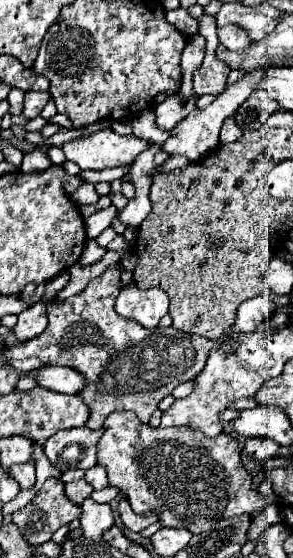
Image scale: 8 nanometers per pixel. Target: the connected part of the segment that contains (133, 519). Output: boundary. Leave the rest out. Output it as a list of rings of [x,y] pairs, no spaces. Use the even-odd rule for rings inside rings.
[[[125,498],[119,502],[119,514],[121,514],[123,524],[125,524],[129,530],[133,530],[133,532],[141,532],[141,530],[145,530],[149,524],[153,524],[153,522],[157,522],[157,520],[159,520],[157,512],[135,514],[135,512],[131,510],[129,500],[125,500]]]

